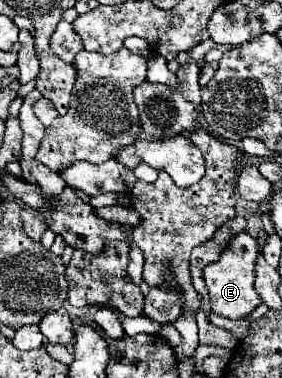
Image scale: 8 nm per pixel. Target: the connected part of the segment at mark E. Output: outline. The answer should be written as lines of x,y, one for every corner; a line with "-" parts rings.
246,231
238,233
232,243
228,245
228,251
220,253
220,259
206,265
202,271
208,295
210,295
210,305
216,315
222,315
226,319
242,319
250,315
260,303
260,295
254,289
254,263
256,263
258,247
256,239
248,235

